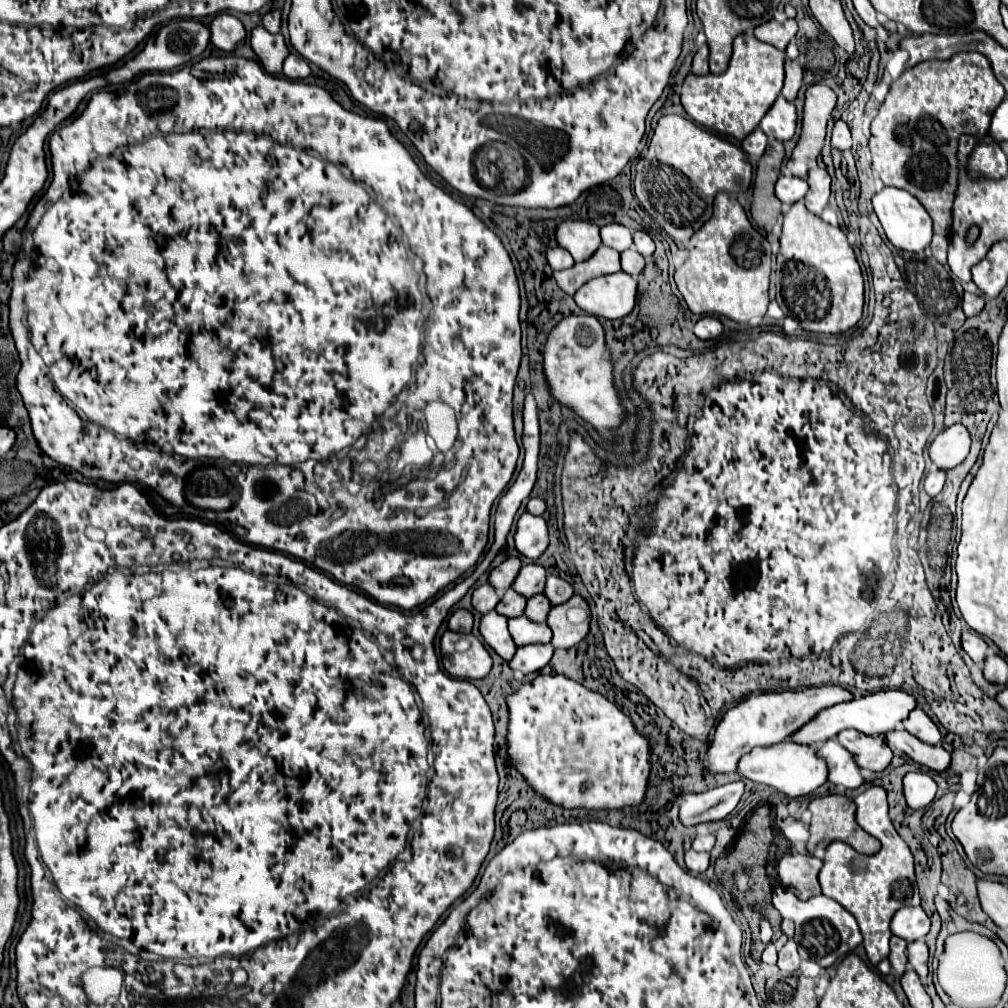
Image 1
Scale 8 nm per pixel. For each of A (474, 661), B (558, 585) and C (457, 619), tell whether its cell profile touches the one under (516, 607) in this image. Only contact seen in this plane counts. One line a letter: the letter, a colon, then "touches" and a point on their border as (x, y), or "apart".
A: apart
B: apart
C: apart

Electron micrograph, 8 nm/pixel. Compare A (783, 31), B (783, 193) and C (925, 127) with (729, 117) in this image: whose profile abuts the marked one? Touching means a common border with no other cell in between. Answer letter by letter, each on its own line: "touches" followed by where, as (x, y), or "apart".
A: touches (767, 43)
B: apart
C: apart

